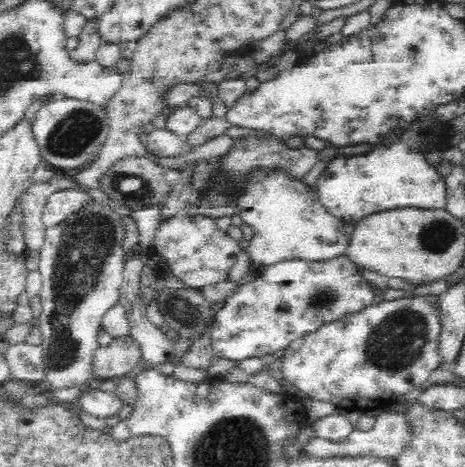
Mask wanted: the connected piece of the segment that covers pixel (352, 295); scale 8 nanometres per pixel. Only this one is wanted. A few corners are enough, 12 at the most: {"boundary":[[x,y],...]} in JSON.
{"boundary":[[345,254],[241,282],[209,334],[236,363],[371,306]]}

